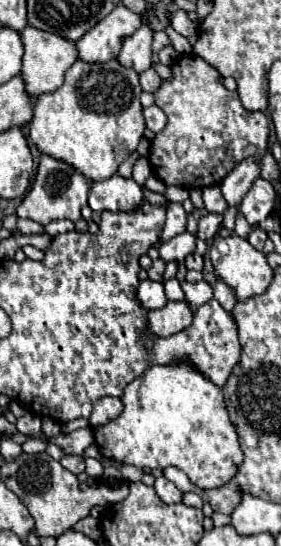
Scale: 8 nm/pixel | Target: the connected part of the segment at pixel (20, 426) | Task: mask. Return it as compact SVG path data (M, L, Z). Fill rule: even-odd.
M26 413L24 417L20 417L20 419L16 421L16 429L18 429L18 433L22 433L22 435L38 437L38 435L42 433L42 429L40 429L40 417L34 415L34 413Z

